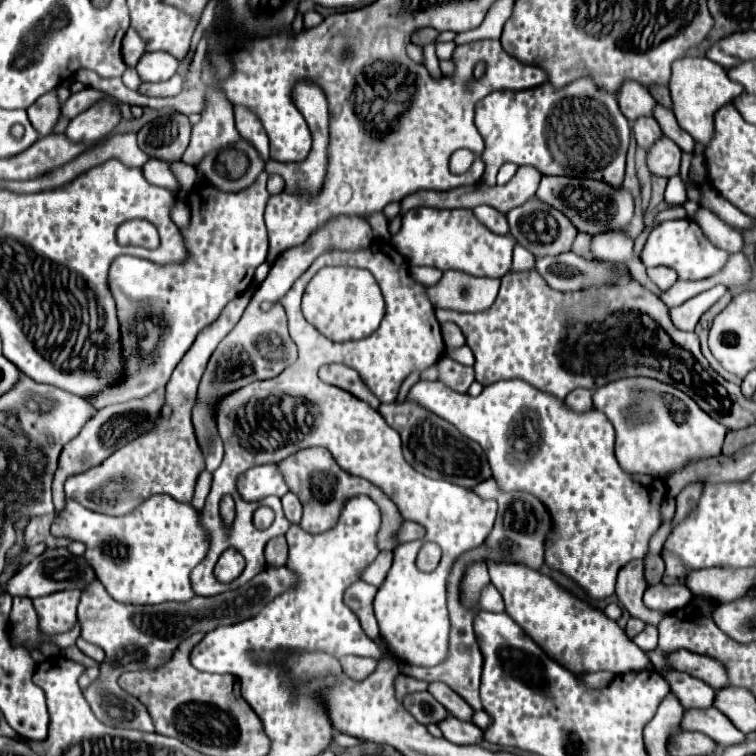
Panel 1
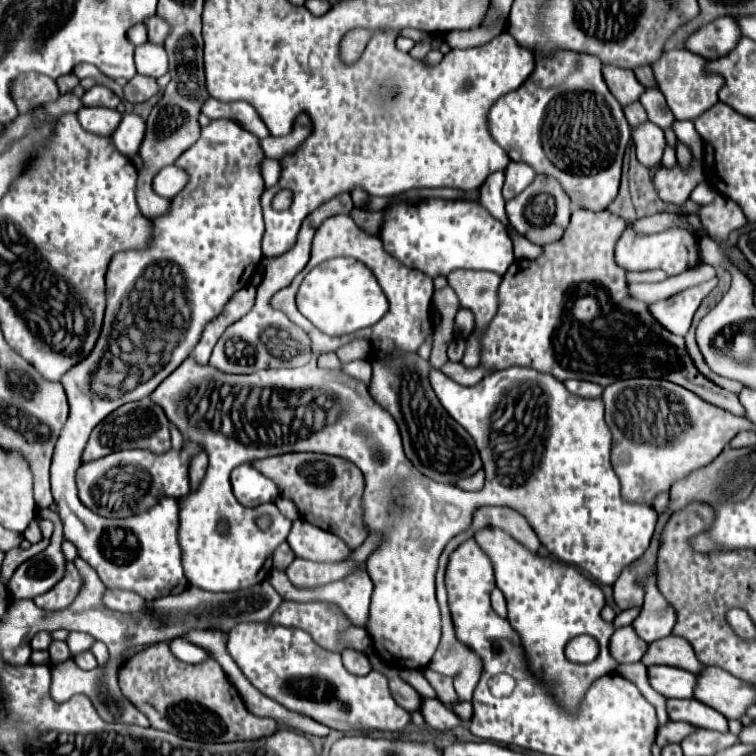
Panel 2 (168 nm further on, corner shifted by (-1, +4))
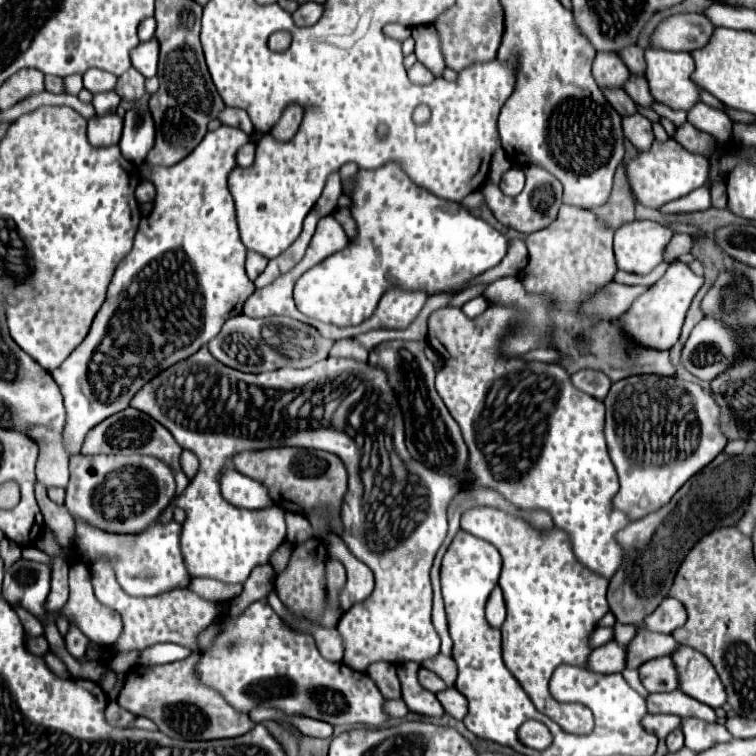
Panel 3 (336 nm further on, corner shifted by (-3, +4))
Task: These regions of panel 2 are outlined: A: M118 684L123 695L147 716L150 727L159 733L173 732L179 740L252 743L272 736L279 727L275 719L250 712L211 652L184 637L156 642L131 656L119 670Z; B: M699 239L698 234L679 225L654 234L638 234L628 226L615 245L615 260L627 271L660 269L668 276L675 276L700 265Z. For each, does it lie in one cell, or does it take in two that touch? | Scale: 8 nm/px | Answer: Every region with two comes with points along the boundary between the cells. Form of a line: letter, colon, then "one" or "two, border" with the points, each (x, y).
A: two, border (170, 641), (170, 650), (183, 661), (200, 663), (205, 660), (212, 660)
B: one

